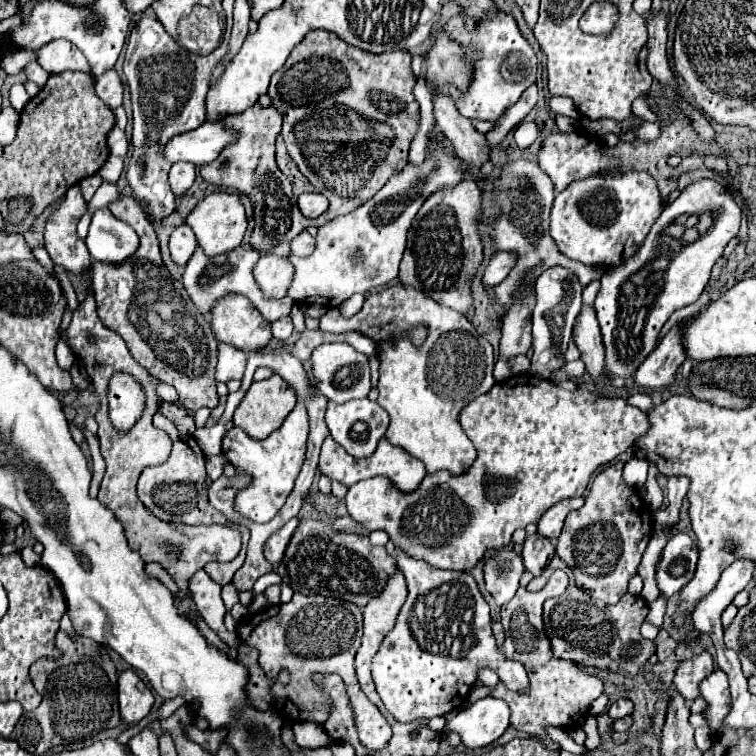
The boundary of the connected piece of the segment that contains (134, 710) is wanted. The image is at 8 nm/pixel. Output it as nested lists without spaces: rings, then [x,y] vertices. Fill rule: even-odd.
[[[124,670],[118,674],[118,700],[120,714],[126,724],[138,724],[154,706],[150,686],[134,670]]]

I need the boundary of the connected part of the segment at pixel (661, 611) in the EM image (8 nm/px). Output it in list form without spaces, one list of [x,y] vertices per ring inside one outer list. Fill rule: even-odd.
[[[658,596],[652,604],[649,604],[648,608],[649,611],[646,620],[660,628],[662,622],[664,622],[664,614],[666,614],[666,598],[664,596]]]

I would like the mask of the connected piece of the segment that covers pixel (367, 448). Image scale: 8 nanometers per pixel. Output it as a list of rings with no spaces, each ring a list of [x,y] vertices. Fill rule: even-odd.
[[[368,398],[350,400],[348,404],[328,404],[326,410],[326,424],[332,434],[332,438],[354,458],[368,458],[374,454],[380,438],[386,434],[388,428],[388,414],[378,402],[372,402]]]

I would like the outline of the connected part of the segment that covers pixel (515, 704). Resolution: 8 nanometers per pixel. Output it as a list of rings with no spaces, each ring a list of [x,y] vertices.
[[[556,570],[540,592],[530,592],[524,586],[520,586],[516,596],[502,606],[502,626],[506,632],[506,640],[500,646],[500,652],[508,660],[518,660],[524,664],[530,680],[528,692],[522,692],[522,694],[510,692],[502,682],[498,682],[494,688],[480,686],[480,688],[472,688],[472,692],[468,694],[470,704],[484,696],[502,698],[512,710],[510,726],[530,736],[536,736],[548,750],[560,750],[560,744],[546,734],[546,728],[554,726],[554,728],[566,730],[566,728],[578,726],[588,716],[590,704],[604,692],[604,684],[598,676],[588,674],[580,670],[580,666],[574,664],[572,660],[560,660],[550,652],[550,638],[546,636],[544,622],[542,622],[542,604],[548,598],[560,596],[566,590],[566,586],[568,586],[568,576],[562,570]]]

